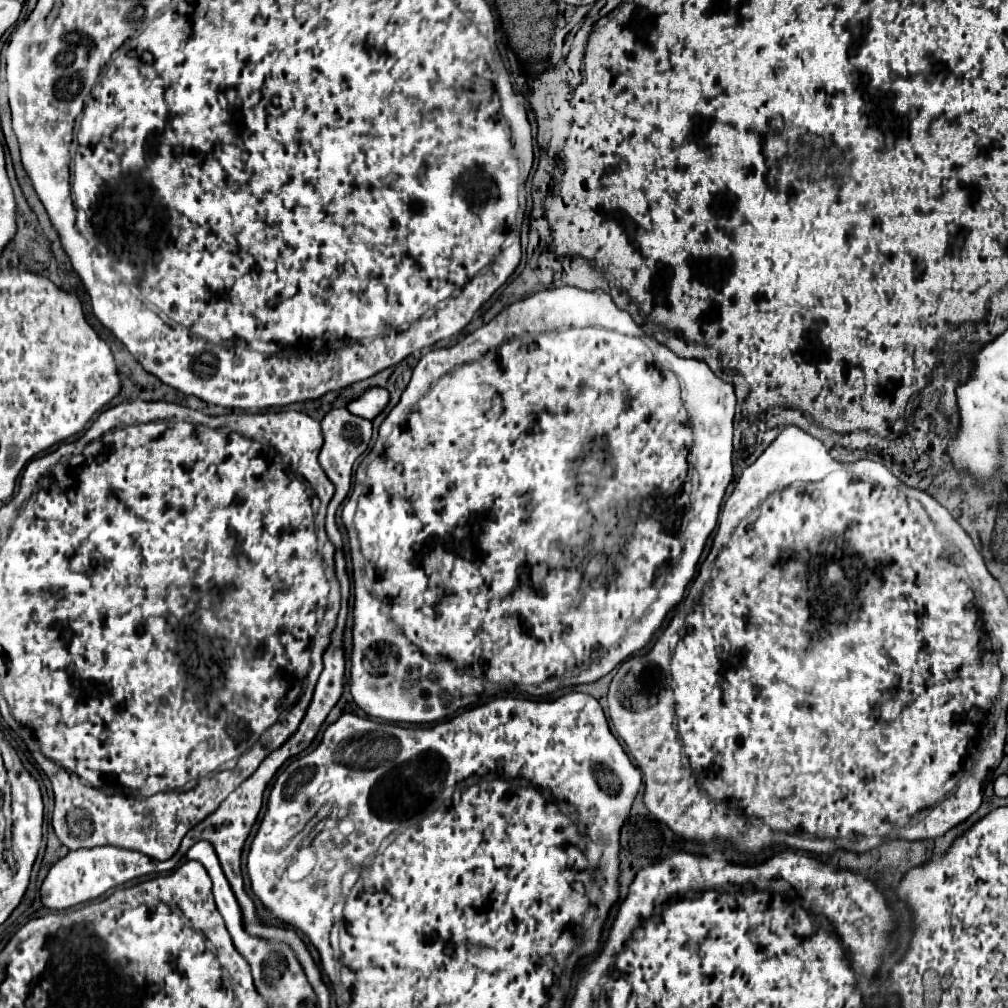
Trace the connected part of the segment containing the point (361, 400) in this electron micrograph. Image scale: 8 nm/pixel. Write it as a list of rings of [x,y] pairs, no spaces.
[[[368,387],[364,389],[364,393],[356,399],[352,399],[346,409],[354,415],[360,415],[364,419],[374,419],[388,403],[390,393],[384,387]]]

